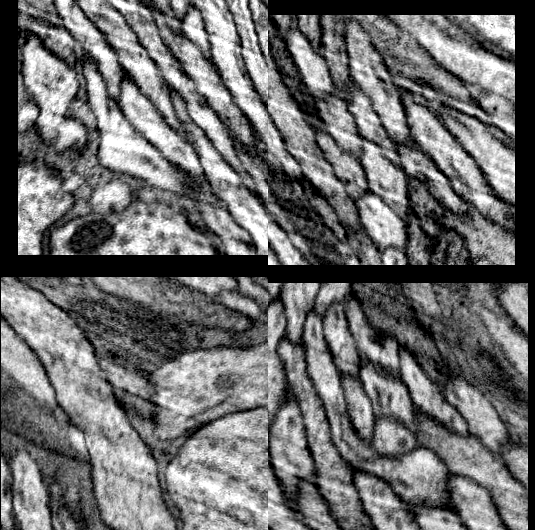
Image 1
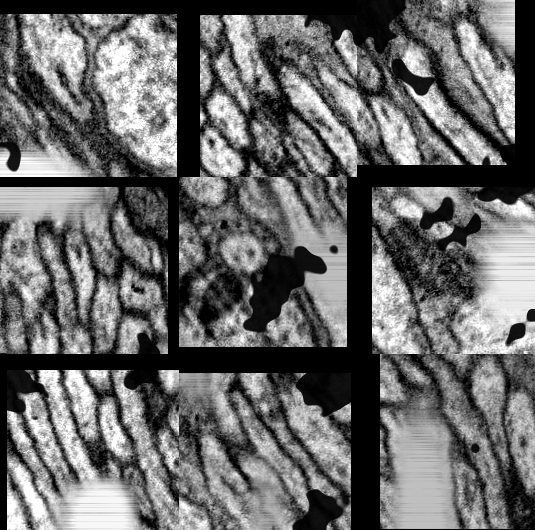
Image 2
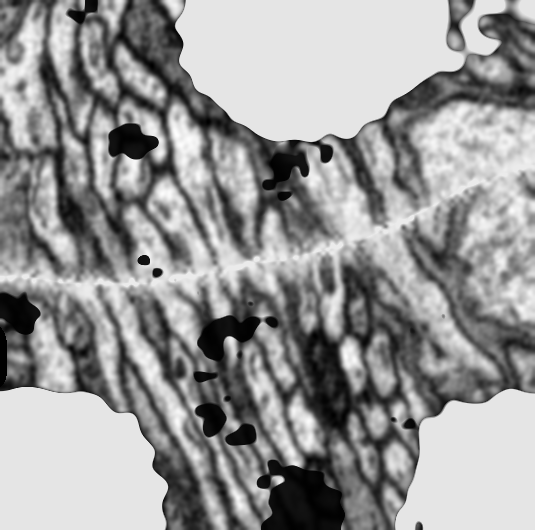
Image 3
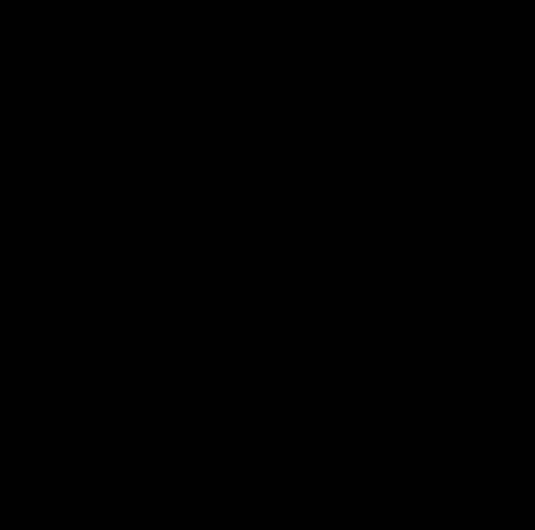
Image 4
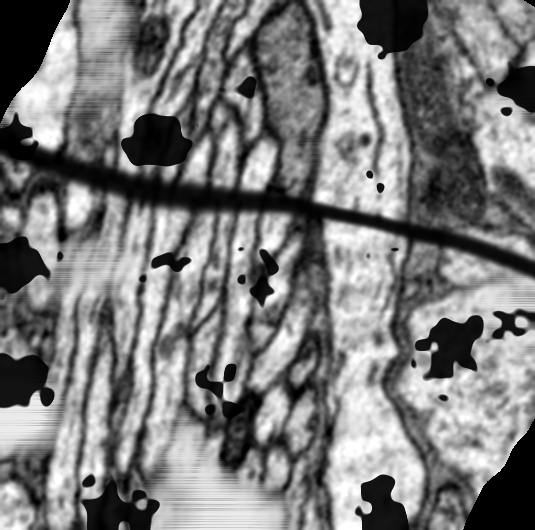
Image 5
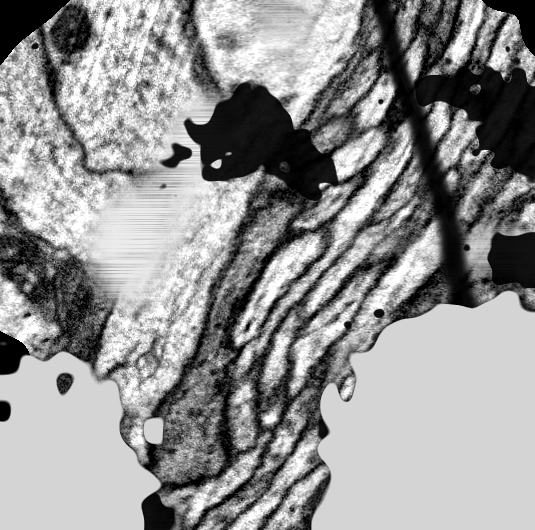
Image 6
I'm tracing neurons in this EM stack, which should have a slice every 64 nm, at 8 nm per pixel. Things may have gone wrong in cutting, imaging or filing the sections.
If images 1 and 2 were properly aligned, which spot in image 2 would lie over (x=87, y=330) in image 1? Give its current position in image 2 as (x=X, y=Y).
(x=408, y=269)

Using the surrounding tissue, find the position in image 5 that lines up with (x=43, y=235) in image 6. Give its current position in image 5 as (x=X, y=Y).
(x=506, y=233)

